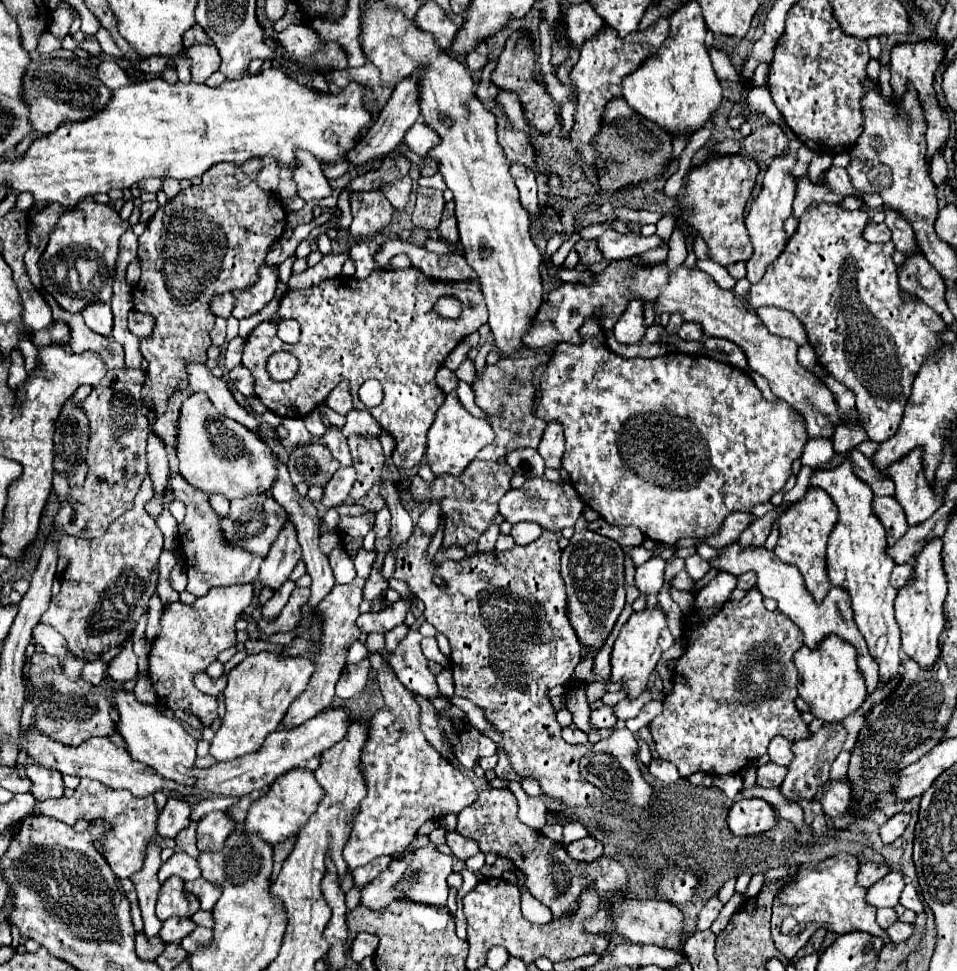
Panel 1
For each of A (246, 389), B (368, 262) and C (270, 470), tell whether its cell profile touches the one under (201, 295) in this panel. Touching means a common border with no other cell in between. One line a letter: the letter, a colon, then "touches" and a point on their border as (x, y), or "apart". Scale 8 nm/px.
A: apart
B: apart
C: touches (178, 419)

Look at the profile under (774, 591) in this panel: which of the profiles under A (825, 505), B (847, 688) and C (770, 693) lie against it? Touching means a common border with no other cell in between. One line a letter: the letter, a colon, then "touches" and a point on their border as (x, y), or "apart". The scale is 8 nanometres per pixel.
A: touches (802, 579)
B: touches (854, 649)
C: touches (794, 623)

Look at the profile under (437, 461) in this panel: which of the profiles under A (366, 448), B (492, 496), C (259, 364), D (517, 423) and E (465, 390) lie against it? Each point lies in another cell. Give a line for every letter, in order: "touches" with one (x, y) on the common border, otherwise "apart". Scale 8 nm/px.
A: apart
B: touches (457, 475)
C: touches (431, 425)
D: touches (492, 440)
E: touches (466, 409)

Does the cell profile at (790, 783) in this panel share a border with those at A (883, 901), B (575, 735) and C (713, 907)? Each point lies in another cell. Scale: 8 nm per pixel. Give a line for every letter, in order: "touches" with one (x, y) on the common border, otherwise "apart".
A: apart
B: apart
C: apart

